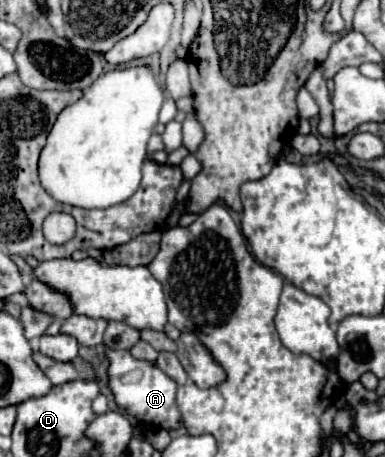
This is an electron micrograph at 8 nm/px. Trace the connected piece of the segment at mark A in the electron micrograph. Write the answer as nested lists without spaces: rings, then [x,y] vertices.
[[[106,346],[106,358],[108,358],[108,386],[120,410],[128,412],[130,416],[134,416],[136,420],[148,426],[156,426],[164,430],[178,430],[182,426],[182,416],[176,404],[178,384],[174,378],[164,374],[156,362],[134,358],[130,350],[114,350]]]

